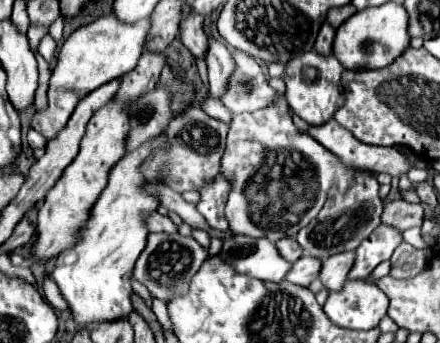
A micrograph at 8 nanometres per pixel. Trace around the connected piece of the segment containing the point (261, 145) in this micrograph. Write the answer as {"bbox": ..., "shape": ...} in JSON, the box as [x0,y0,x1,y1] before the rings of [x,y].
{"bbox":[221,78,353,242],"shape":[[[271,78],[269,84],[279,94],[277,102],[251,114],[233,116],[221,174],[233,184],[225,206],[229,228],[235,234],[277,242],[285,236],[295,236],[297,230],[317,216],[333,182],[337,182],[339,190],[347,190],[353,170],[347,170],[333,152],[325,150],[309,134],[297,130],[291,108],[285,102],[285,82]]]}

